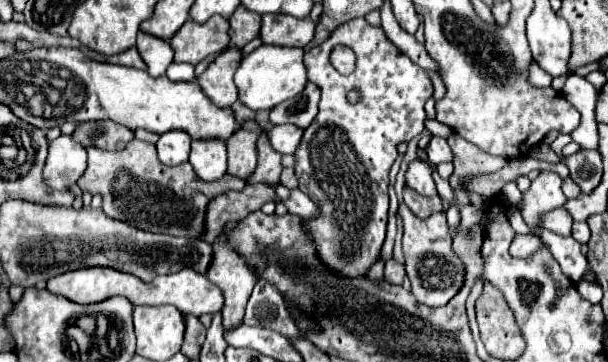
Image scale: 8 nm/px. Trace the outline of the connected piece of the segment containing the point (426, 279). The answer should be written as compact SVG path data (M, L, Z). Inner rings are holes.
M400 203L398 215L404 223L404 237L402 237L402 251L406 259L406 275L412 283L412 295L416 301L438 307L446 305L460 289L464 281L464 263L452 253L450 229L446 223L444 213L434 213L428 219L418 219L410 213L406 203Z

